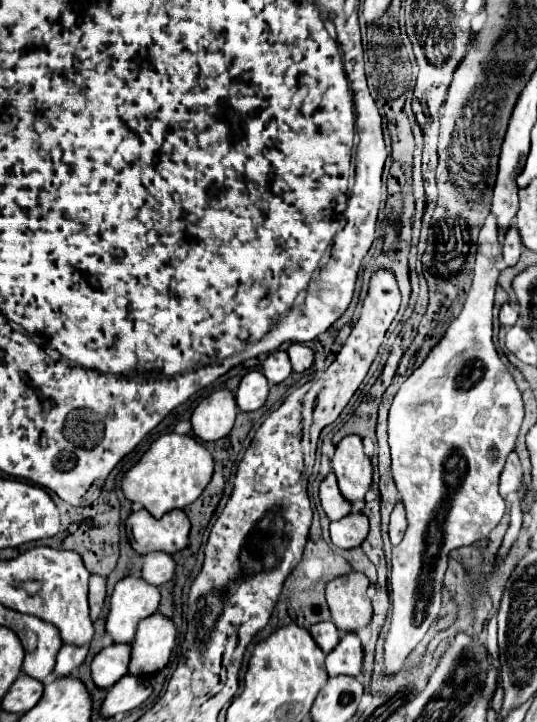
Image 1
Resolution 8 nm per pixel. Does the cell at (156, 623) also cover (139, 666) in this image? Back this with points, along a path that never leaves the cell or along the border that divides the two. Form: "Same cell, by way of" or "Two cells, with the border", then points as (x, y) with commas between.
Same cell, by way of (144, 654)

